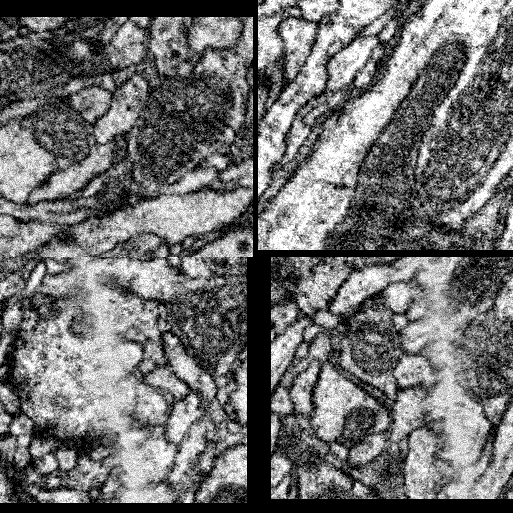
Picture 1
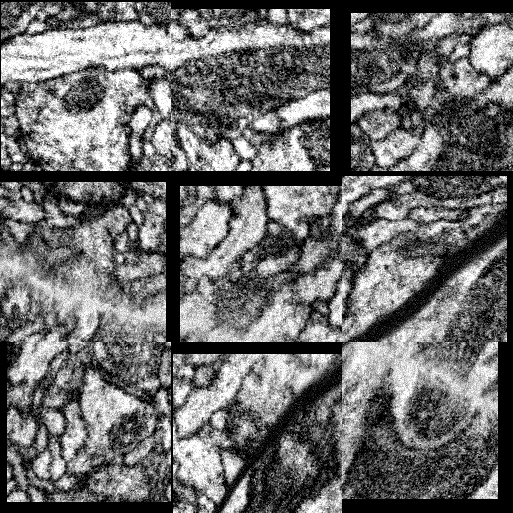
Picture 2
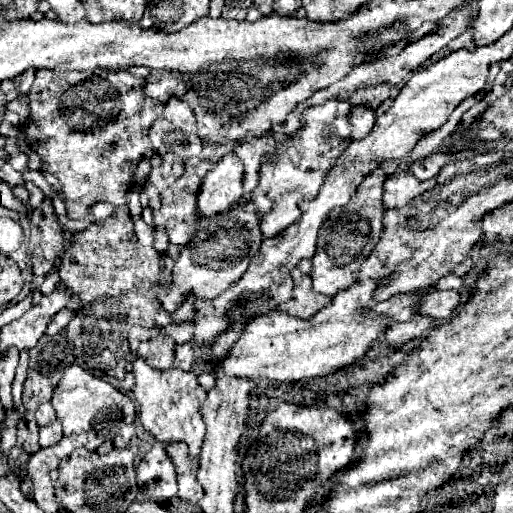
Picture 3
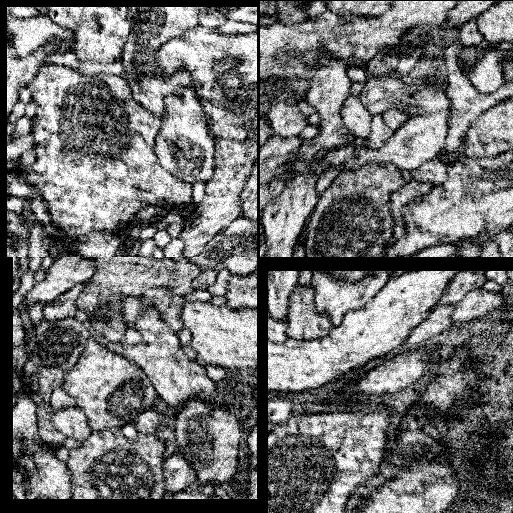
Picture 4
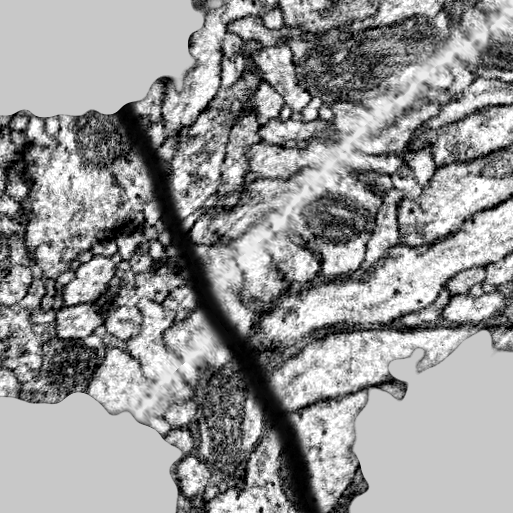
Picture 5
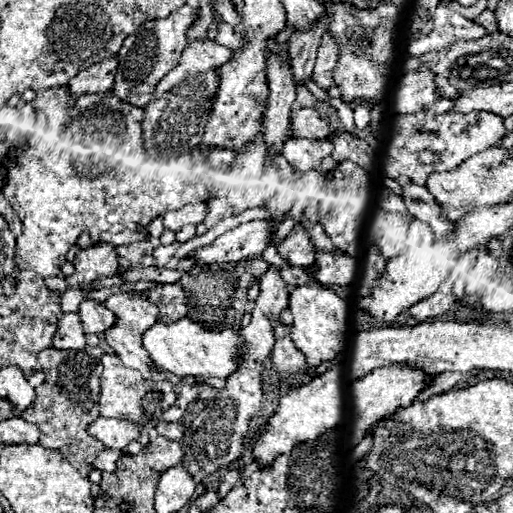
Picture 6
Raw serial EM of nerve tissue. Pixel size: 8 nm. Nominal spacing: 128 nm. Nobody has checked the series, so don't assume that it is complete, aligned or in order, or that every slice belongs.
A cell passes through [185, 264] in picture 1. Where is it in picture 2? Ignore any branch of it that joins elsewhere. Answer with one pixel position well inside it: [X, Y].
[190, 20]

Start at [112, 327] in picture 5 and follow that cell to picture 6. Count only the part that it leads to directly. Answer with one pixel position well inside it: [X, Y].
[97, 319]

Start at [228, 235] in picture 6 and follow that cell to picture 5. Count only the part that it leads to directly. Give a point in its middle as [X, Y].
[265, 195]

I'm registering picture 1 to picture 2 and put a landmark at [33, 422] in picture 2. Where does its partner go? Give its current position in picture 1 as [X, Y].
[279, 404]

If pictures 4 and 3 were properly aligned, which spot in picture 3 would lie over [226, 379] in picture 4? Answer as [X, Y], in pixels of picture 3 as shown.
[218, 392]

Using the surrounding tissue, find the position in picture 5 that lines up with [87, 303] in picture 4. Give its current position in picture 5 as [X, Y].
[102, 318]

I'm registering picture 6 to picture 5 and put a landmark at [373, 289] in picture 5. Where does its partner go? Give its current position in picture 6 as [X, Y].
[372, 295]

